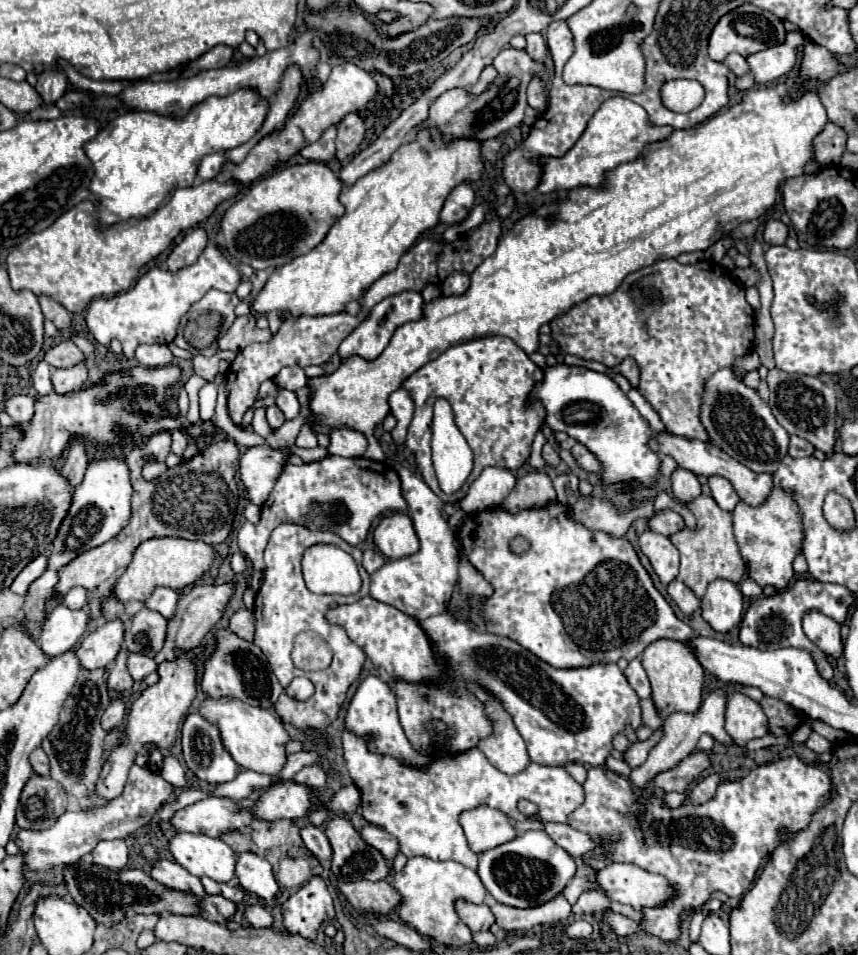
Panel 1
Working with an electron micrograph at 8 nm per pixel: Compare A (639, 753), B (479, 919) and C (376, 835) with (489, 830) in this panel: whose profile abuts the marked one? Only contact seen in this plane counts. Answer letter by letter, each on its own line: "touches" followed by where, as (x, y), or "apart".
A: apart
B: apart
C: apart

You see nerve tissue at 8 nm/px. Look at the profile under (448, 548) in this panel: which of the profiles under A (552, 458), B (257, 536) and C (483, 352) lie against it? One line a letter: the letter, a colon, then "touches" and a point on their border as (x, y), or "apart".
A: apart
B: touches (401, 487)
C: touches (429, 486)

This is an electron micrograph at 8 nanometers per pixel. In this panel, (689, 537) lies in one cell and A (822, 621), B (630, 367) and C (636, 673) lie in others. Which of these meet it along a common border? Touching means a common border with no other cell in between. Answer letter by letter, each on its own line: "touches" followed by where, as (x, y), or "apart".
A: apart
B: apart
C: apart

